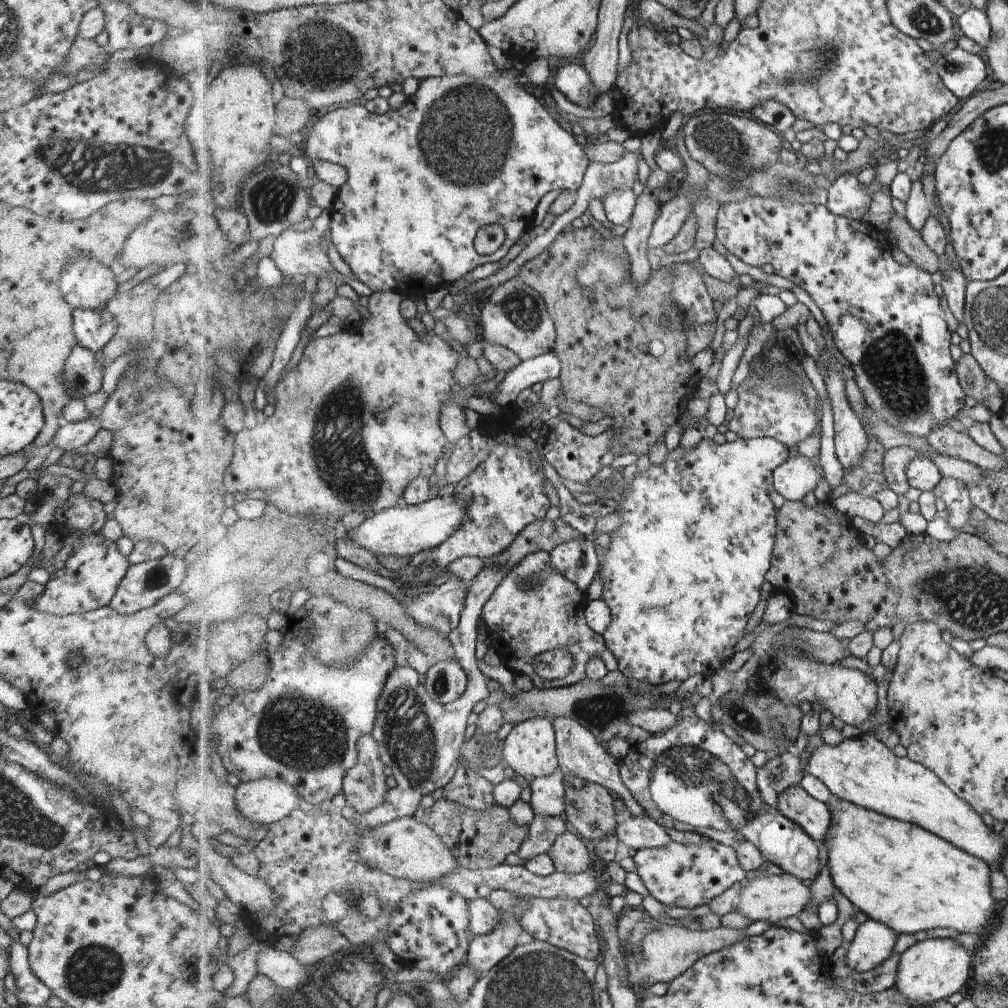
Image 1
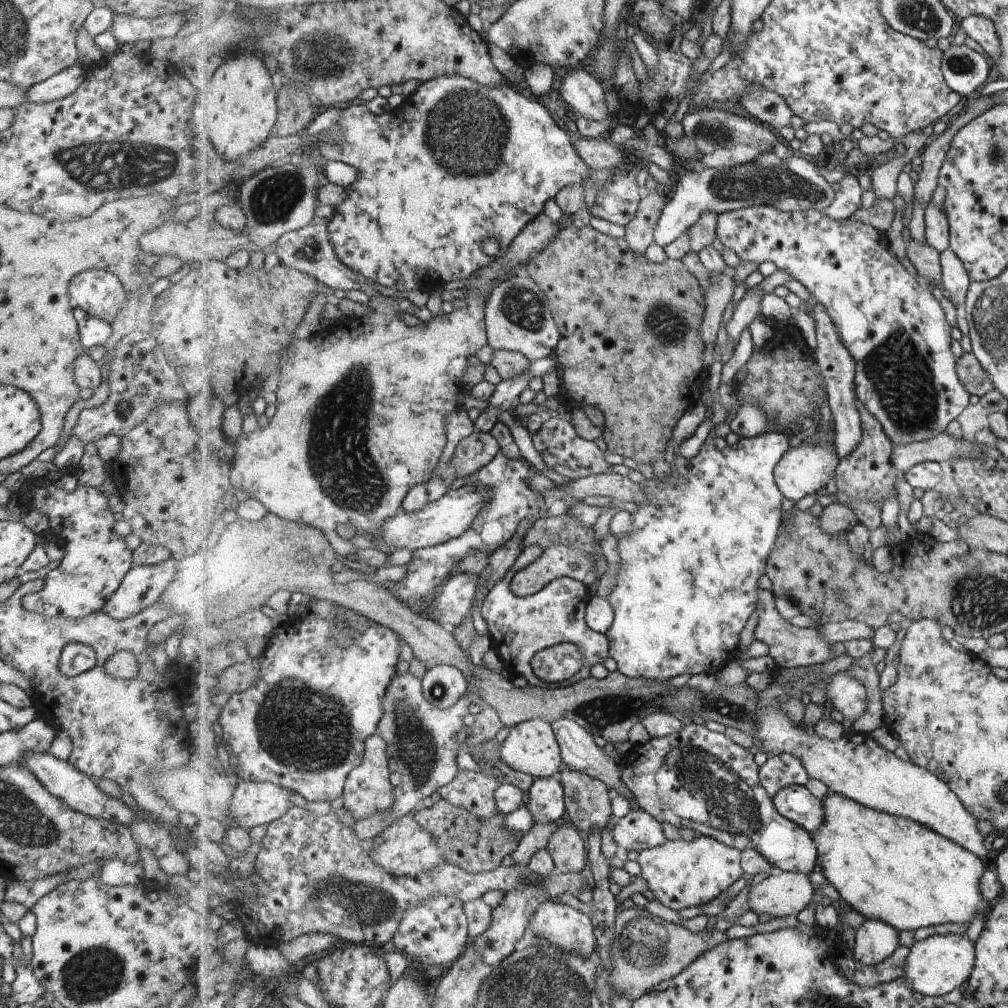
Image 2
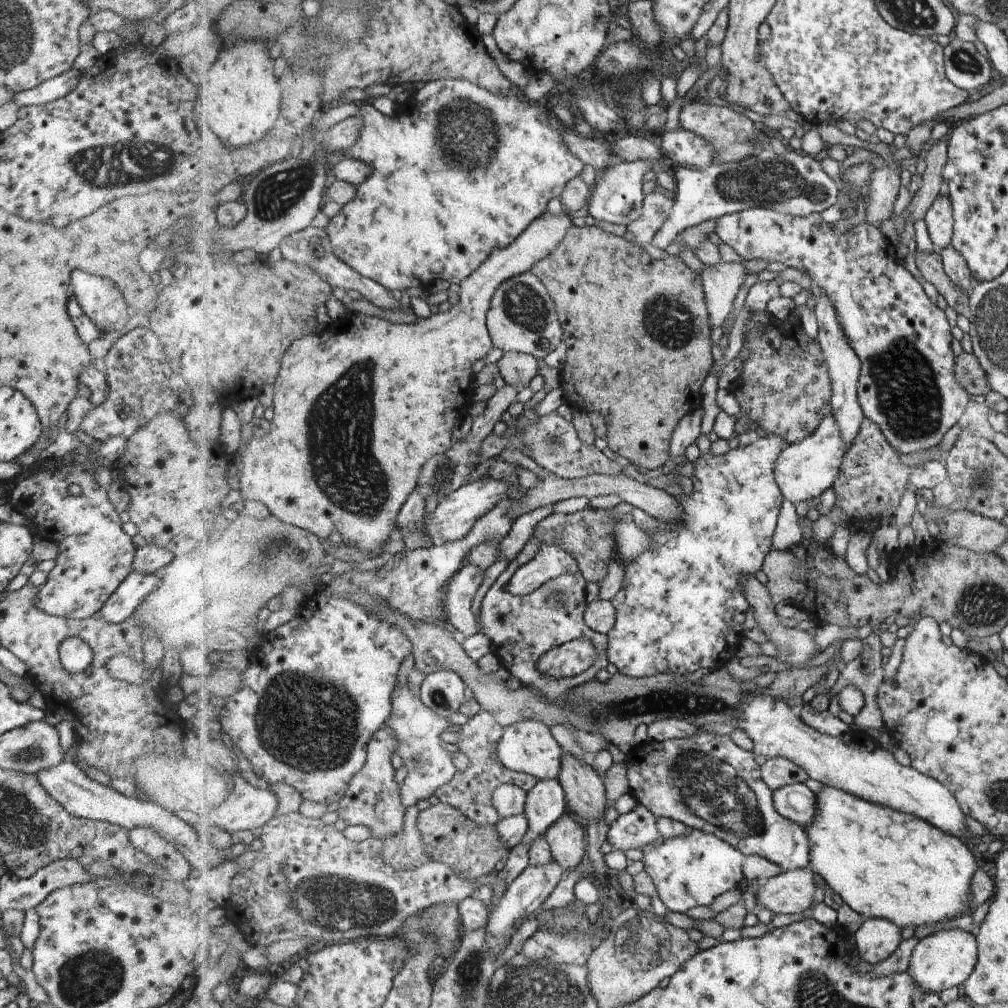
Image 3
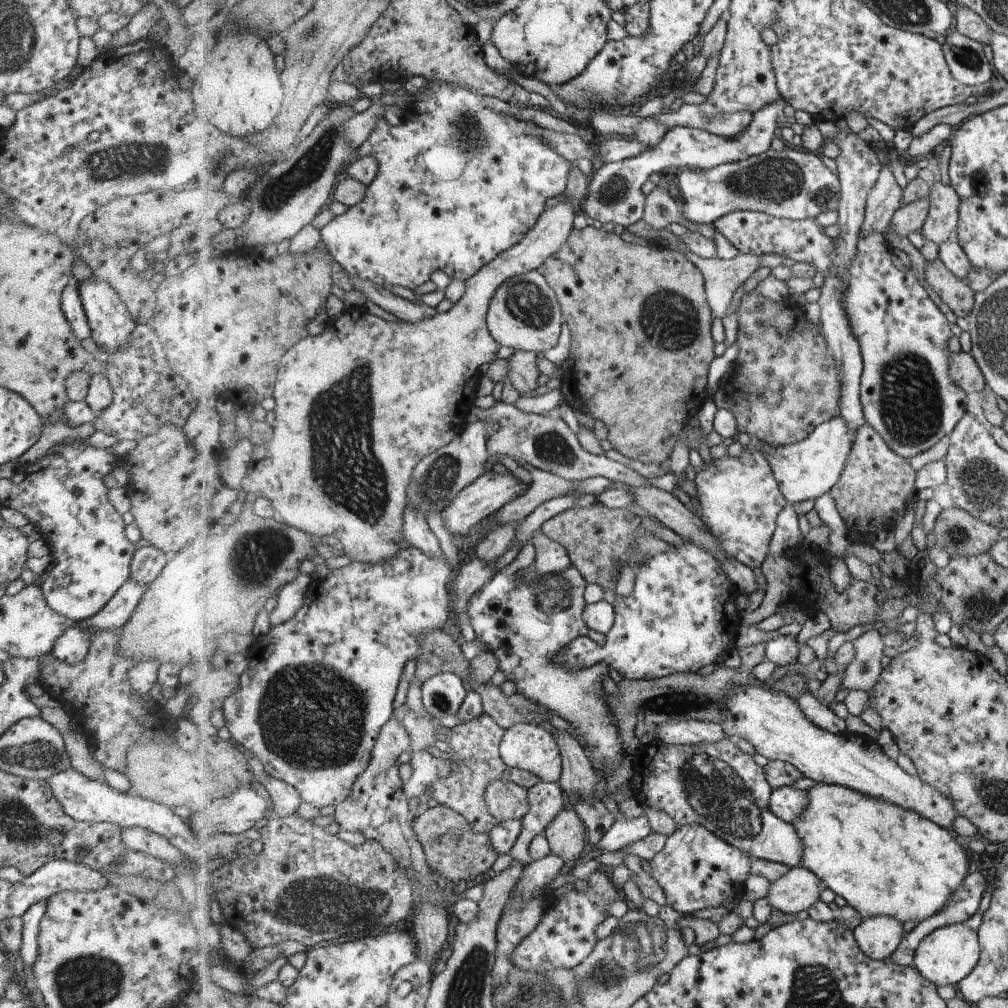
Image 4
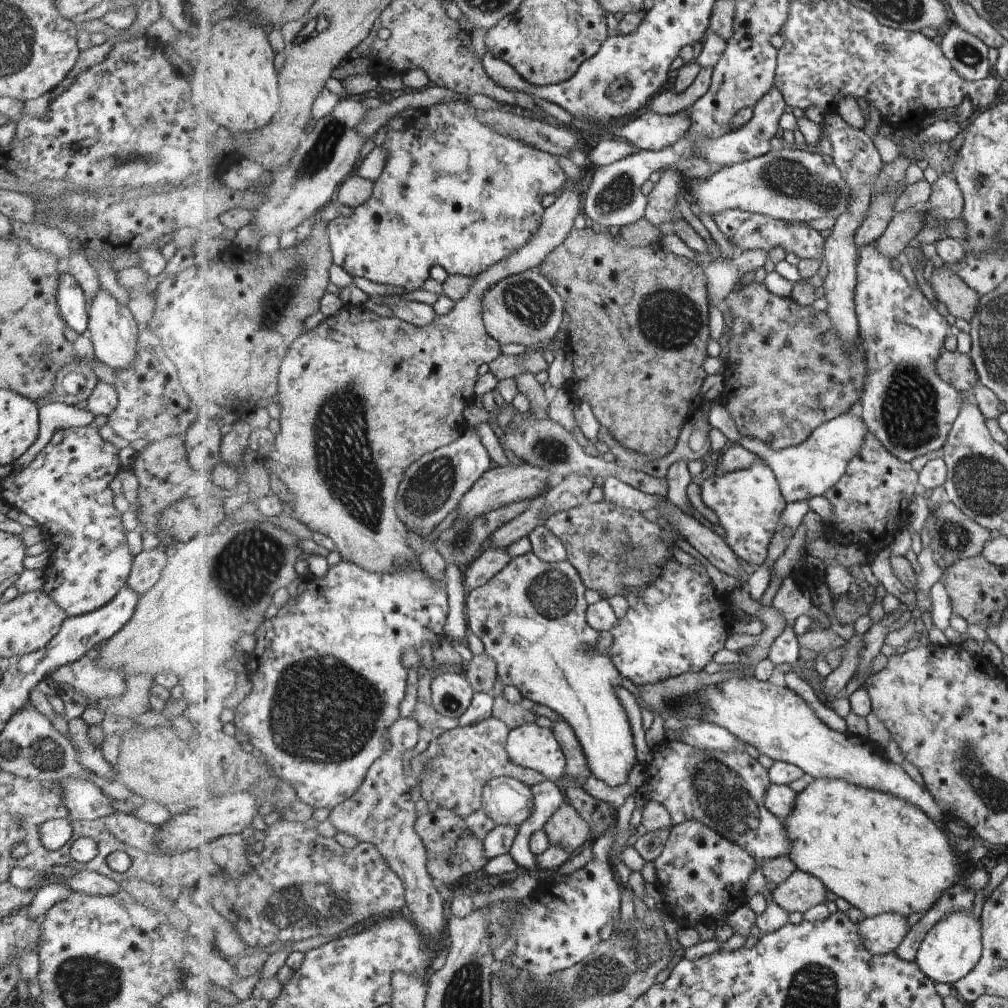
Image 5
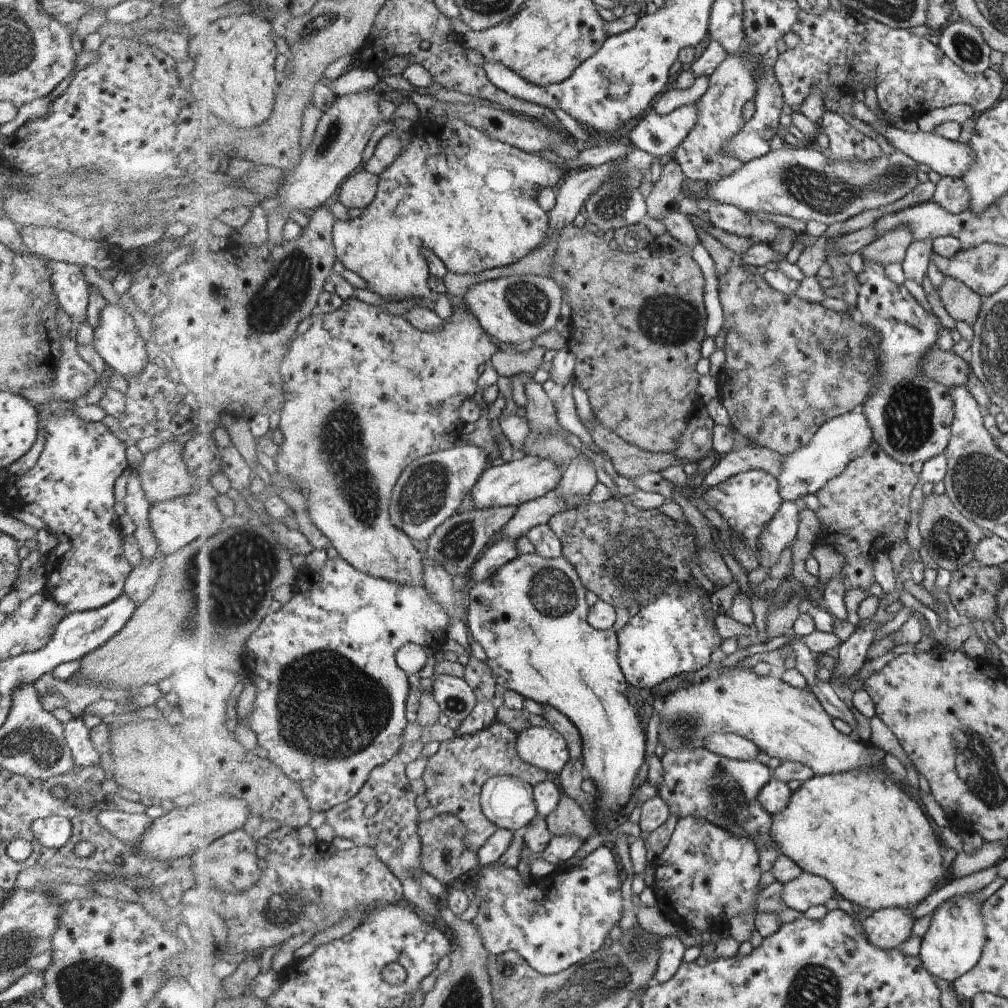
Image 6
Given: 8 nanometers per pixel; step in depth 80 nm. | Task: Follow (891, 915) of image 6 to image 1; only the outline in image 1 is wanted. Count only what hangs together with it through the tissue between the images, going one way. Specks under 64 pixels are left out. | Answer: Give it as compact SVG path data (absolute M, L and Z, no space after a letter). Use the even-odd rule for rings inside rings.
M868 918L864 923L860 924L855 932L852 942L844 948L847 956L843 957L843 963L848 968L860 971L870 971L883 964L894 952L895 944L897 944L898 932L887 926L883 921Z

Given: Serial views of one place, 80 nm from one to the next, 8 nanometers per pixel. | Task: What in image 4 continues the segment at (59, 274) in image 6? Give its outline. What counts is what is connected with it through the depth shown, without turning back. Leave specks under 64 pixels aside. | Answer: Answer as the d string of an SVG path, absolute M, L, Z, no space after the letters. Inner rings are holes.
M71 276L61 291L59 304L73 336L80 341L90 336L90 328L87 324L77 290L77 281Z

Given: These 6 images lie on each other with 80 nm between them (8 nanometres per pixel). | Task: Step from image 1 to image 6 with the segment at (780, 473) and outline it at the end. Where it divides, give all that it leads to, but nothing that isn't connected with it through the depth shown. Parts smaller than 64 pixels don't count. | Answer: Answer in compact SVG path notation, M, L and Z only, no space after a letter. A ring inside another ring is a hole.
M851 411L828 420L806 447L783 455L783 470L777 478L781 499L785 502L803 498L806 494L815 495L829 479L839 476L852 460L862 457L874 442L874 430L864 411Z

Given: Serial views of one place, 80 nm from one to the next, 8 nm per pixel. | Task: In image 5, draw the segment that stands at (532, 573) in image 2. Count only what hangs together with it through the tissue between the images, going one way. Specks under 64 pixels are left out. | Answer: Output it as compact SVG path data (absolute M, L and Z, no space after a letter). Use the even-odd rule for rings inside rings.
M546 524L535 528L528 538L534 553L544 561L554 563L568 558L567 546Z

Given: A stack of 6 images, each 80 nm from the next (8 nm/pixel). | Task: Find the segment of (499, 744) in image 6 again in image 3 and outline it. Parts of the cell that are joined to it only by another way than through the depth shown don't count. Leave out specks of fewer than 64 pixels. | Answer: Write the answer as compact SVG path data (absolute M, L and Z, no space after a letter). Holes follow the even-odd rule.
M481 710L465 725L455 730L459 734L459 738L454 748L463 752L469 758L470 763L464 771L458 771L451 782L439 787L435 796L441 803L447 803L461 809L461 812L464 812L469 819L476 822L480 827L496 826L500 817L495 806L491 804L493 790L501 783L509 783L529 792L539 782L539 779L532 774L507 768L497 757L498 742L504 735L506 727L499 724L493 713Z

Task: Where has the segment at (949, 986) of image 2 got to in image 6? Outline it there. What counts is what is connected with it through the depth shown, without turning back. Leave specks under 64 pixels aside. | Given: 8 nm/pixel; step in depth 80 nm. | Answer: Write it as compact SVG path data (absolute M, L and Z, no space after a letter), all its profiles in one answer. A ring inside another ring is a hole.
M977 893L957 895L937 906L931 928L922 940L919 955L927 970L950 985L977 966L986 947L986 920L983 914L985 902L977 902Z

